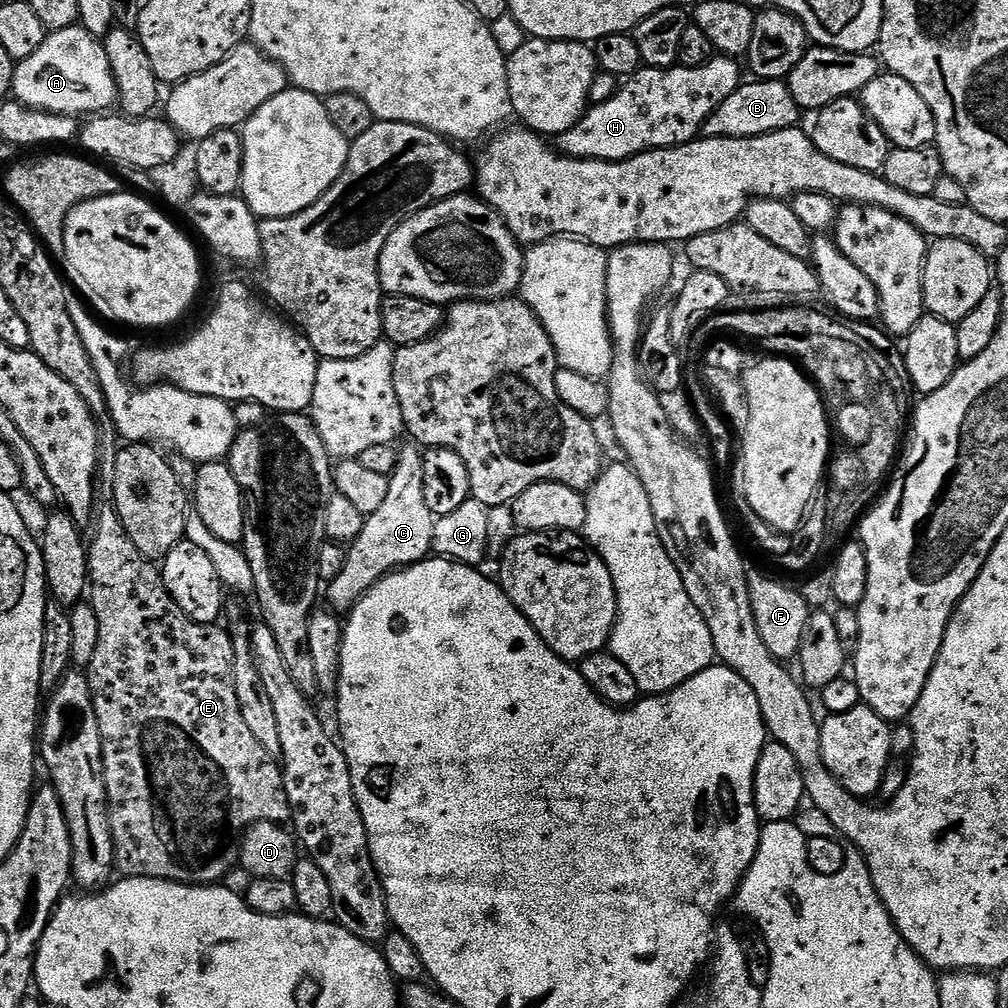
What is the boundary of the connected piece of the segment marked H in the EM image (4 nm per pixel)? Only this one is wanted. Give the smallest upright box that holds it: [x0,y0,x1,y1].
[555,54,742,160]

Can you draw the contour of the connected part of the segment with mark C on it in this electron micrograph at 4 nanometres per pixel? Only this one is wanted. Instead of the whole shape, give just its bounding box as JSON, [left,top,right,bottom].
[326,442,437,614]

